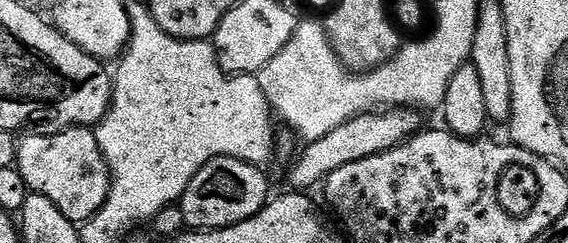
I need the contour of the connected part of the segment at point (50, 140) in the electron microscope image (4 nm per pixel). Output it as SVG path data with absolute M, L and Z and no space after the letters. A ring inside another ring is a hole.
M90 127L66 128L64 132L27 134L19 140L17 167L28 189L49 198L65 218L82 226L97 215L111 189L111 171Z

